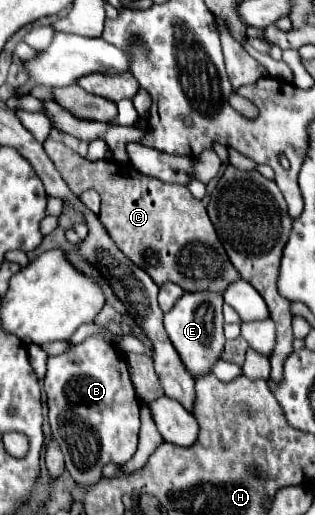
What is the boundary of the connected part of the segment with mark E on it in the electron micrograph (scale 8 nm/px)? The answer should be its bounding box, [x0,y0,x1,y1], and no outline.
[165,292,225,374]

